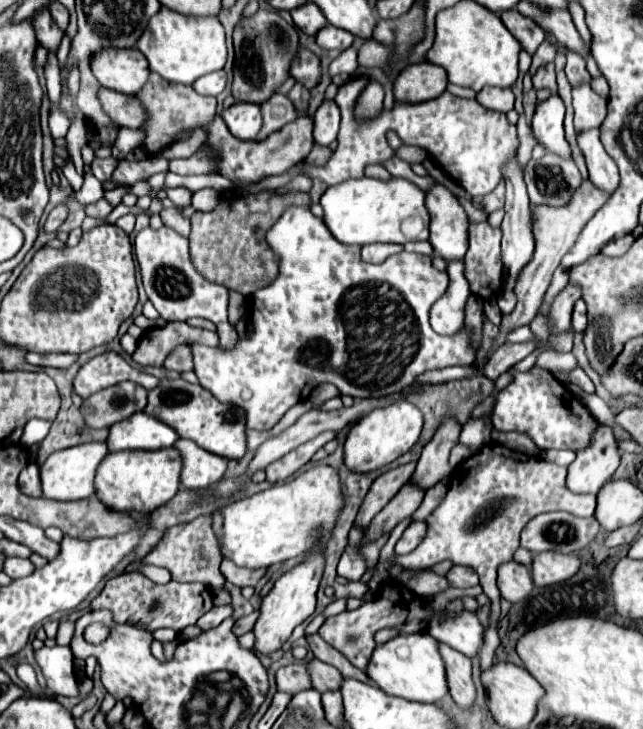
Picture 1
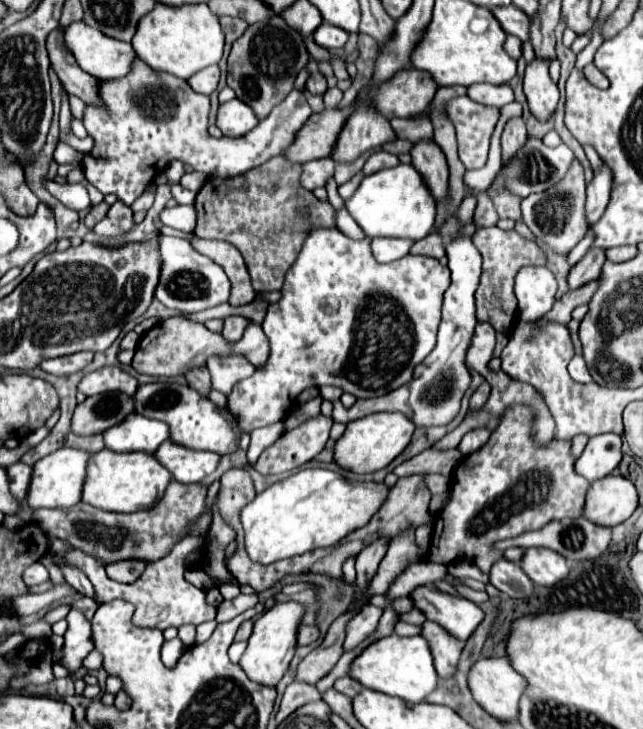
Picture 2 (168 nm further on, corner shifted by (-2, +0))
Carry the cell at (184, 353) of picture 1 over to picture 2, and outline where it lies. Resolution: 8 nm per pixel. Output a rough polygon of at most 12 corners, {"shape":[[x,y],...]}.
{"shape":[[202,366],[188,370],[188,386],[200,394],[208,394],[212,388],[210,374]]}

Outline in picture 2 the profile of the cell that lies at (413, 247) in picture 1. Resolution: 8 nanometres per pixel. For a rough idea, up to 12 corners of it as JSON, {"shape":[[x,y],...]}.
{"shape":[[438,232],[414,242],[412,254],[442,258],[445,244]]}

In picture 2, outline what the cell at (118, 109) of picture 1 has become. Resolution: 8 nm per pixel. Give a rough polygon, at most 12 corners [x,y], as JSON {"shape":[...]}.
{"shape":[[64,28],[46,48],[64,90],[86,104],[100,102],[100,82],[80,70],[64,42]]}

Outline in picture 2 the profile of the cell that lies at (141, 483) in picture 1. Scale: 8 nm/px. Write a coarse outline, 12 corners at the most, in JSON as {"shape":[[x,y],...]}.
{"shape":[[148,452],[92,454],[82,502],[152,508],[172,474]]}

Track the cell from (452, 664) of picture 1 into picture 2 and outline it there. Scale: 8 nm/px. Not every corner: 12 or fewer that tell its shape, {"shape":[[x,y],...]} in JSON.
{"shape":[[436,622],[422,624],[438,676],[452,678],[464,644]]}

